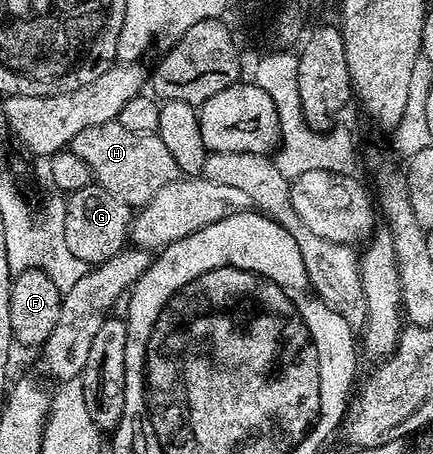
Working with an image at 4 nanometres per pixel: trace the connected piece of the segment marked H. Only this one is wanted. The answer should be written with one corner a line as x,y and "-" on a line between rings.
117,120
80,130
80,134
70,140
68,150
76,154
76,158
88,162
88,170
96,183
108,190
108,194
116,194
116,198
131,210
140,209
161,187
180,176
176,159
172,158
171,151
164,146
159,135
132,134
132,130
124,130

